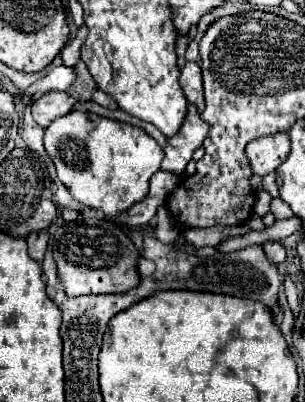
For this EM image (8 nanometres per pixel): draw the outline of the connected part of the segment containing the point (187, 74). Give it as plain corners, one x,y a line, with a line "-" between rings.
186,62
180,70
180,86
190,104
196,104
198,112
204,110
204,92
202,92
202,72
196,62

